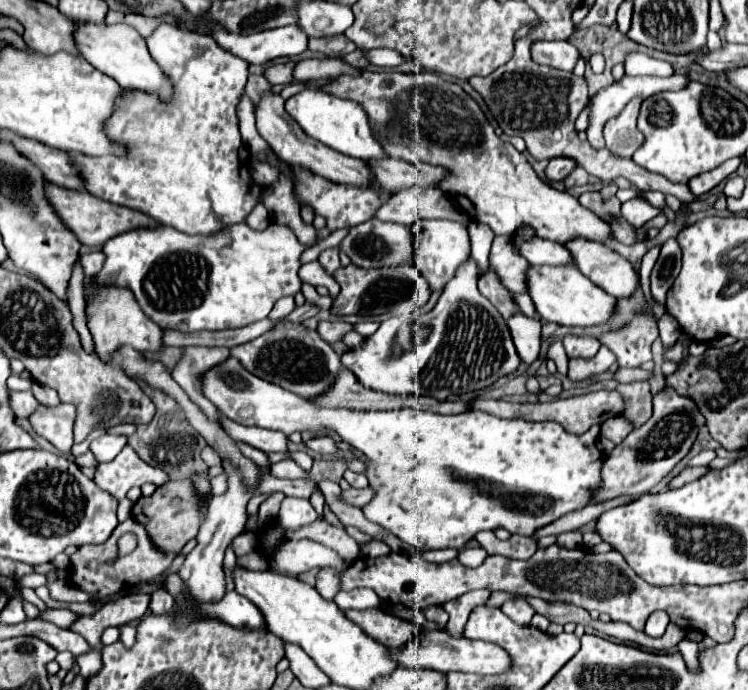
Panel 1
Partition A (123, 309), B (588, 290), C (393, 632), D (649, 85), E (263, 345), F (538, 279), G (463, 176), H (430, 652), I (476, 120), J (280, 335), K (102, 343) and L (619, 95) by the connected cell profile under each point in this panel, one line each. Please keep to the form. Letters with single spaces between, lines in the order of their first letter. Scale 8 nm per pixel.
A K
B F
C
D L
E J
G I
H

